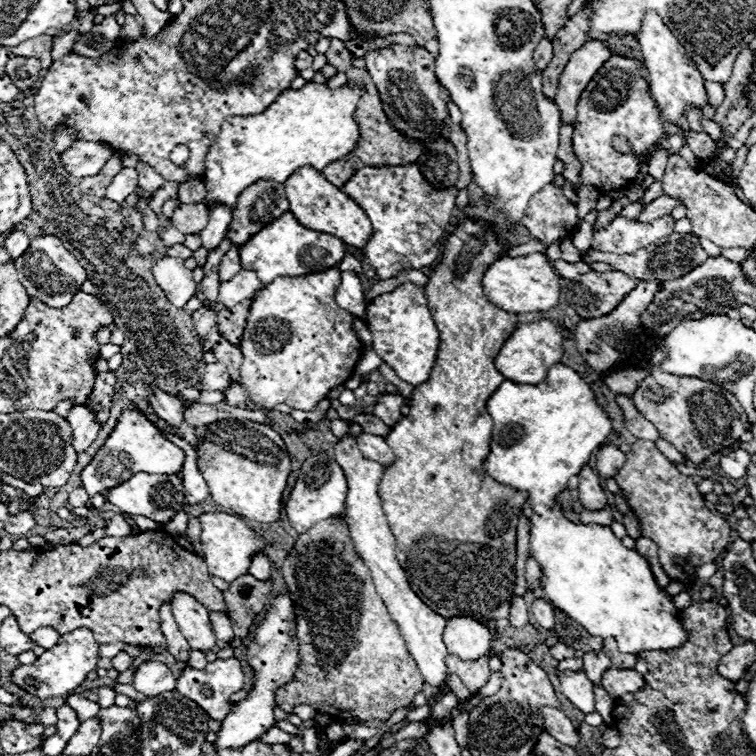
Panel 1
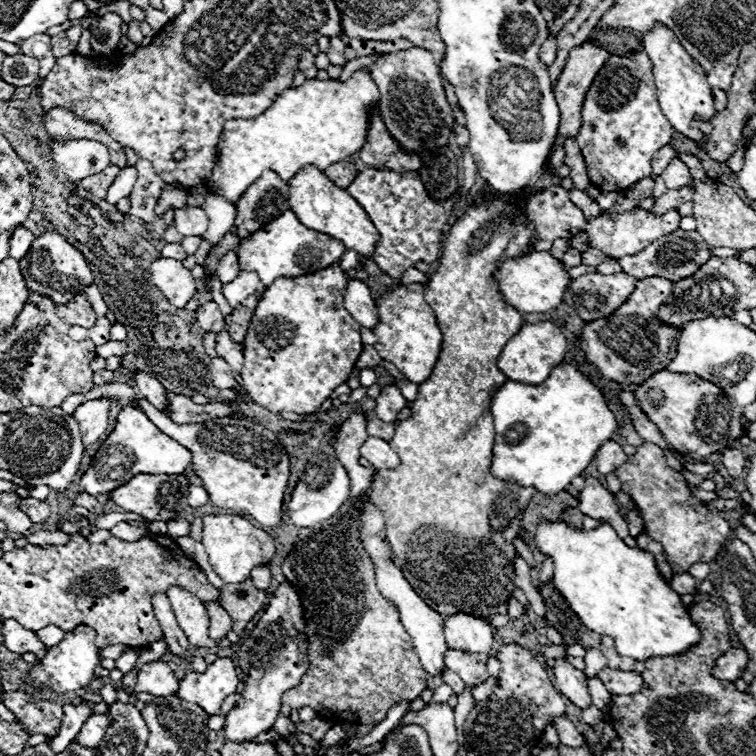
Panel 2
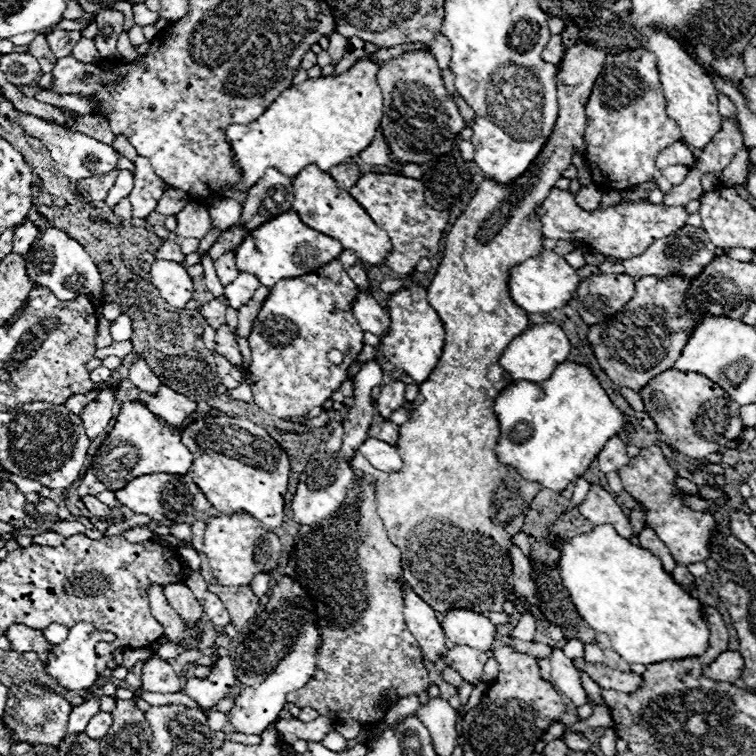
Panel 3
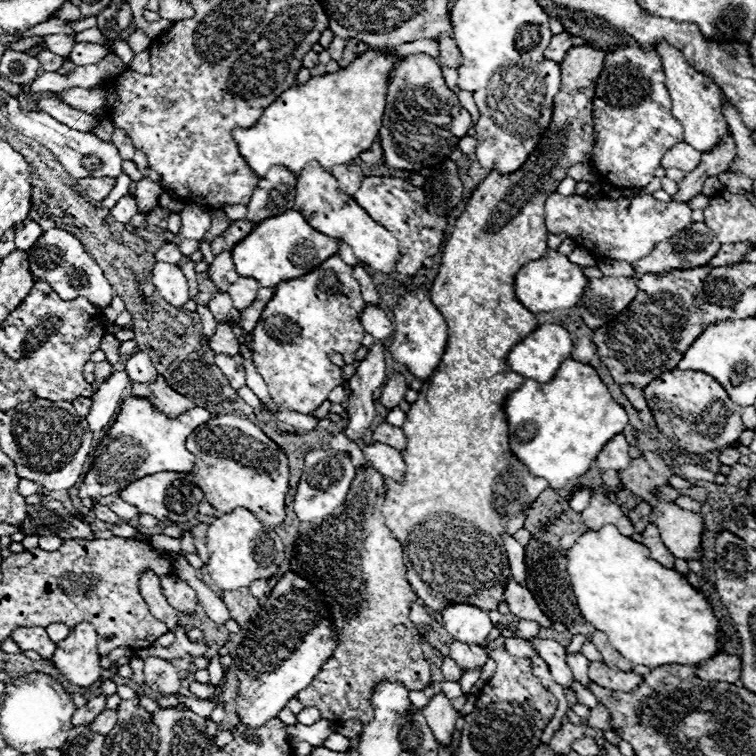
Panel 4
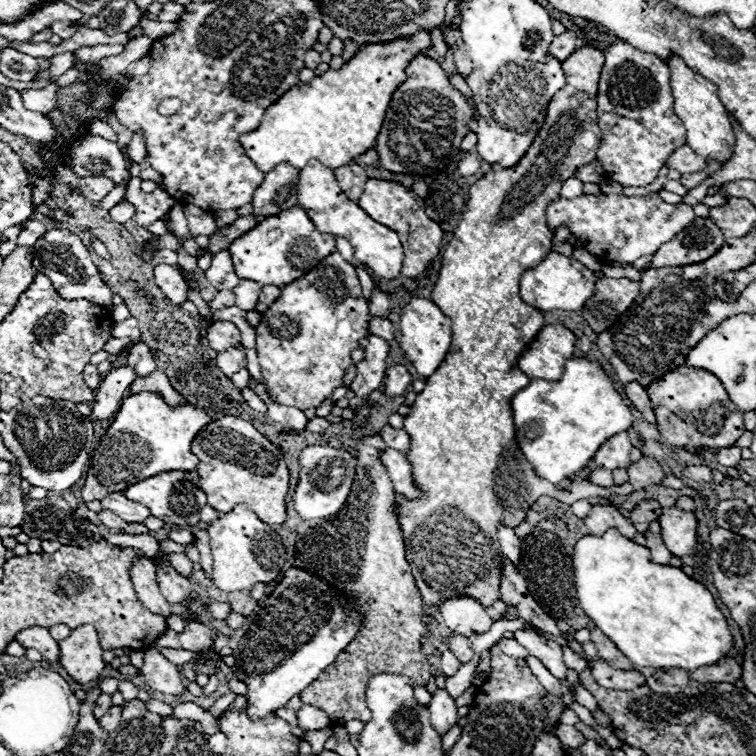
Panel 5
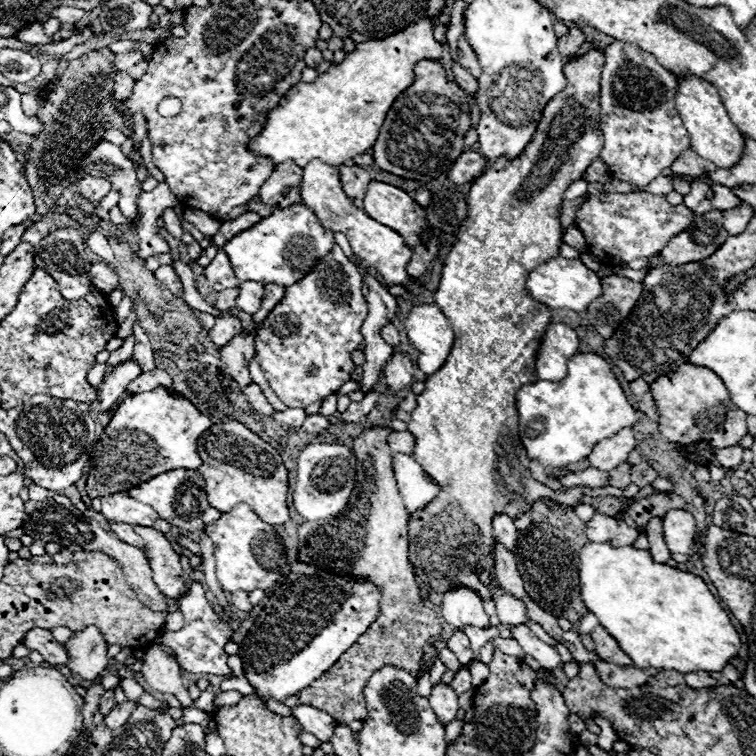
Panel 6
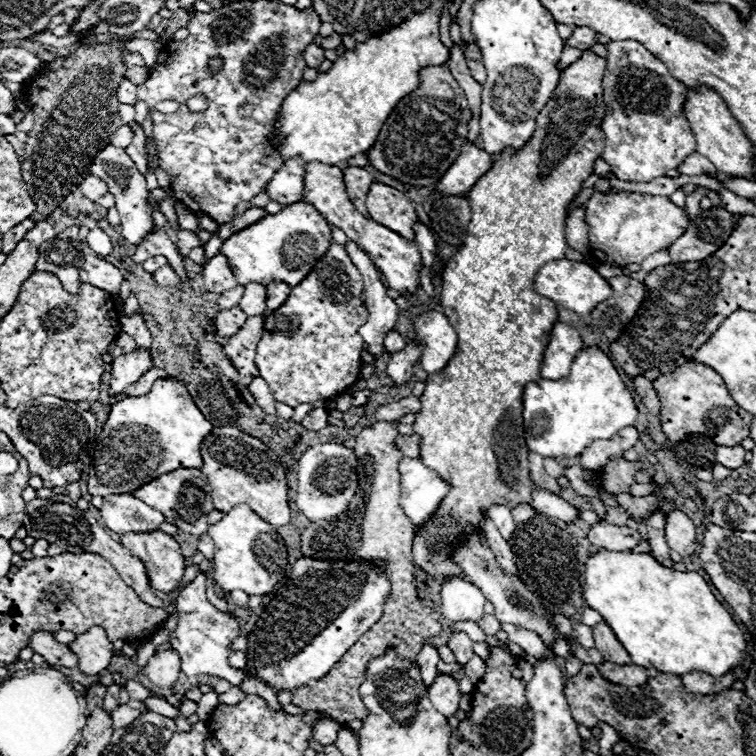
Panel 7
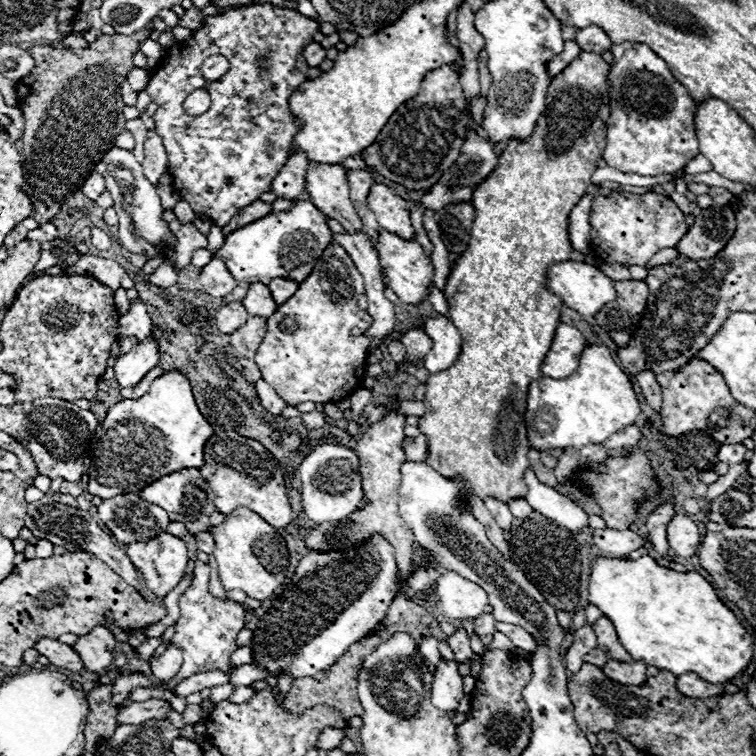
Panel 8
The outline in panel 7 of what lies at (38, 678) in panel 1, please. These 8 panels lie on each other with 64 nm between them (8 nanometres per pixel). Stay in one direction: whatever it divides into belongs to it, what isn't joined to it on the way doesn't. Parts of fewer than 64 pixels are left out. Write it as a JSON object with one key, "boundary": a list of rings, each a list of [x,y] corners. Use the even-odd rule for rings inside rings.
{"boundary":[[[98,626],[90,628],[86,634],[76,636],[76,640],[70,644],[70,650],[74,650],[74,654],[78,656],[78,668],[88,676],[96,676],[106,670],[114,654],[110,638]]]}

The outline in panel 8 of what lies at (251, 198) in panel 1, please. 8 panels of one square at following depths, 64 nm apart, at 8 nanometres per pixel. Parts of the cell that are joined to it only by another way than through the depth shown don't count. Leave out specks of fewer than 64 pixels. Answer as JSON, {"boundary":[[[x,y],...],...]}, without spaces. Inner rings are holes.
{"boundary":[[[294,152],[288,158],[286,166],[274,178],[272,192],[278,198],[298,200],[302,196],[302,192],[306,190],[306,170],[308,170],[308,164],[310,164],[310,160],[306,158],[304,152]]]}

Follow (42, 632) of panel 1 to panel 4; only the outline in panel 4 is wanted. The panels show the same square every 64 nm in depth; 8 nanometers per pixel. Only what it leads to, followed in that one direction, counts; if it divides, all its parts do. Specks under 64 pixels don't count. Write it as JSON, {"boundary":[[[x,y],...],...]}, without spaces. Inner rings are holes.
{"boundary":[[[50,624],[46,628],[46,632],[48,632],[48,636],[50,636],[52,642],[60,642],[60,640],[64,640],[70,634],[70,628],[66,628],[64,624]]]}

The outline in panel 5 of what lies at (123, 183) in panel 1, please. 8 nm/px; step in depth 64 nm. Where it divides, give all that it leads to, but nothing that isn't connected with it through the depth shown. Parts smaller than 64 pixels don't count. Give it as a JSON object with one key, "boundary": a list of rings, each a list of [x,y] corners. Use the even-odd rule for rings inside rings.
{"boundary":[[[116,186],[102,202],[100,202],[100,206],[102,208],[106,208],[106,210],[110,210],[110,208],[114,208],[122,198],[124,198],[124,192],[126,192],[126,188],[124,186]]]}

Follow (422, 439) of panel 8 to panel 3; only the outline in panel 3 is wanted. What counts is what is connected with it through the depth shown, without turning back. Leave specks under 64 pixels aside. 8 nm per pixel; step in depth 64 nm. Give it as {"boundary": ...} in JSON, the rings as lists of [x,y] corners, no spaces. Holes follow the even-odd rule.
{"boundary":[[[378,422],[378,424],[372,424],[370,426],[370,432],[368,432],[370,438],[376,438],[376,440],[382,440],[390,446],[396,446],[398,444],[398,438],[400,438],[400,432],[398,432],[398,426],[392,424],[392,422]]]}

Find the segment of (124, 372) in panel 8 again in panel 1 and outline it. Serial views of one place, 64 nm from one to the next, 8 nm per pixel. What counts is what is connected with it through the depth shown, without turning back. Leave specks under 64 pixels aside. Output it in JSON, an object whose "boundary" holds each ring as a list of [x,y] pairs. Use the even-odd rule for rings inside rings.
{"boundary":[[[84,404],[74,406],[68,412],[66,420],[74,428],[74,448],[78,450],[78,454],[84,452],[96,440],[100,428],[102,428],[102,424],[96,418],[96,410],[94,408],[88,408]]]}

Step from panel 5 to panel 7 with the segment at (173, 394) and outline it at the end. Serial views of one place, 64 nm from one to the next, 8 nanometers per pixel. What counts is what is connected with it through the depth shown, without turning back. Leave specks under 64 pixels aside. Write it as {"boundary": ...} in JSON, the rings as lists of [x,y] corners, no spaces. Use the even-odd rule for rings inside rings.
{"boundary":[[[154,368],[154,370],[148,370],[138,382],[134,382],[134,386],[126,388],[124,394],[126,396],[142,396],[142,394],[148,394],[152,384],[158,380],[158,378],[166,378],[168,374],[162,370],[162,368]]]}

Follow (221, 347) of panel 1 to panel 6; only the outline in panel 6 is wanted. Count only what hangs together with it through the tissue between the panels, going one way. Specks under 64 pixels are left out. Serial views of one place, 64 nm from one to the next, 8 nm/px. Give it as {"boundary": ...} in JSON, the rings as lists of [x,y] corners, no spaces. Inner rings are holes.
{"boundary":[[[224,314],[224,316],[216,318],[216,326],[208,334],[210,334],[212,342],[220,348],[220,346],[224,346],[226,342],[230,342],[230,338],[234,338],[240,332],[242,332],[240,318],[232,316],[232,314]]]}

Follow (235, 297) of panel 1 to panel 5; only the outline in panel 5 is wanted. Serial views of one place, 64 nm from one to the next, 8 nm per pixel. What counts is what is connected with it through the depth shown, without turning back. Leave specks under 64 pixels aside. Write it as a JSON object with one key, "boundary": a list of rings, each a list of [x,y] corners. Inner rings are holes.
{"boundary":[[[240,282],[236,288],[234,288],[234,300],[236,300],[236,306],[240,310],[254,310],[256,304],[258,304],[258,294],[260,294],[262,286],[258,286],[258,282]]]}

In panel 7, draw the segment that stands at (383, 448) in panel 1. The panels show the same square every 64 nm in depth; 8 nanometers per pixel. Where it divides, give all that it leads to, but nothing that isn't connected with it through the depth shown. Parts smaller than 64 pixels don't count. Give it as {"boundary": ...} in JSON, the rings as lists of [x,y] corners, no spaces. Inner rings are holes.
{"boundary":[[[404,456],[400,460],[400,488],[400,506],[414,528],[420,528],[436,514],[452,486],[420,460]]]}

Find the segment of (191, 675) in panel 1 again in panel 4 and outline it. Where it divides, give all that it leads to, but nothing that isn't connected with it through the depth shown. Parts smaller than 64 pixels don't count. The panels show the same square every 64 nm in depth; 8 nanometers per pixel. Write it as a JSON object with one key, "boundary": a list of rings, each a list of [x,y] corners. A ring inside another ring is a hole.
{"boundary":[[[190,682],[190,692],[198,698],[210,698],[214,694],[218,694],[220,688],[212,688],[210,684],[200,684],[200,682]]]}

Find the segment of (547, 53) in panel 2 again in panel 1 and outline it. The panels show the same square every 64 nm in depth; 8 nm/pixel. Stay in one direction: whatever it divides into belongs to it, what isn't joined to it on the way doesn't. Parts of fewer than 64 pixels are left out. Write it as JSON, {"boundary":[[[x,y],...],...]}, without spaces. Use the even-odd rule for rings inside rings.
{"boundary":[[[544,38],[544,40],[538,44],[538,50],[534,52],[534,62],[536,62],[536,66],[538,66],[540,70],[544,70],[544,68],[548,66],[548,62],[550,62],[552,54],[554,54],[554,46],[552,46],[552,40]]]}

